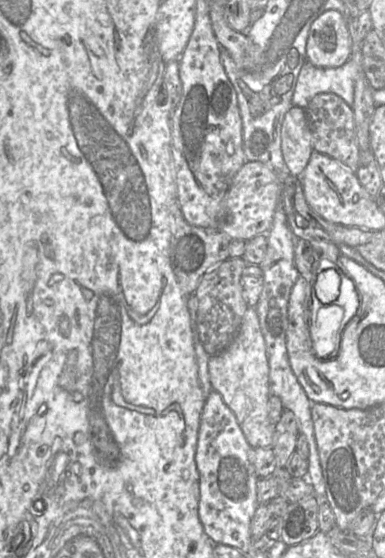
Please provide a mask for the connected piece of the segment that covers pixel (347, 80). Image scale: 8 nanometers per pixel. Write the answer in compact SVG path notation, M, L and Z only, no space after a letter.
M351 58L337 68L320 68L306 62L300 70L292 103L306 108L317 94L333 93L352 107L355 81L356 63Z

